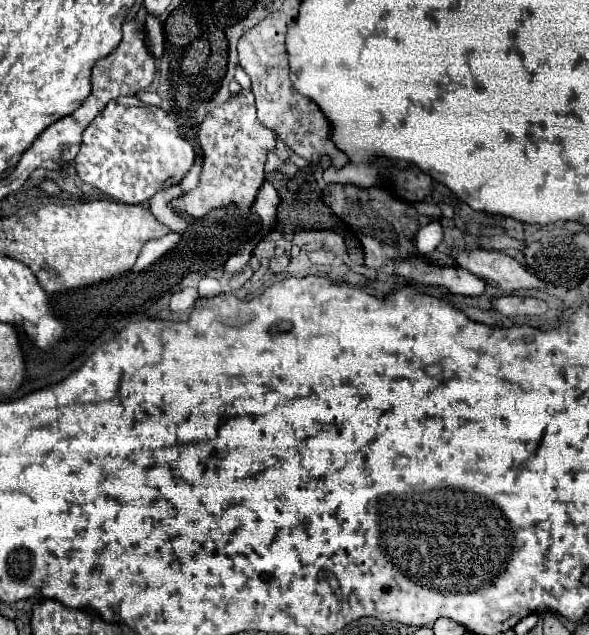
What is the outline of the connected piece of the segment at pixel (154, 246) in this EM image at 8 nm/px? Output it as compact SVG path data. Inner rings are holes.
M169 232L167 236L163 238L153 238L149 240L143 248L141 248L141 254L133 266L133 270L143 270L143 268L149 268L153 262L157 262L161 256L165 256L171 248L175 248L179 244L179 234L175 232Z

